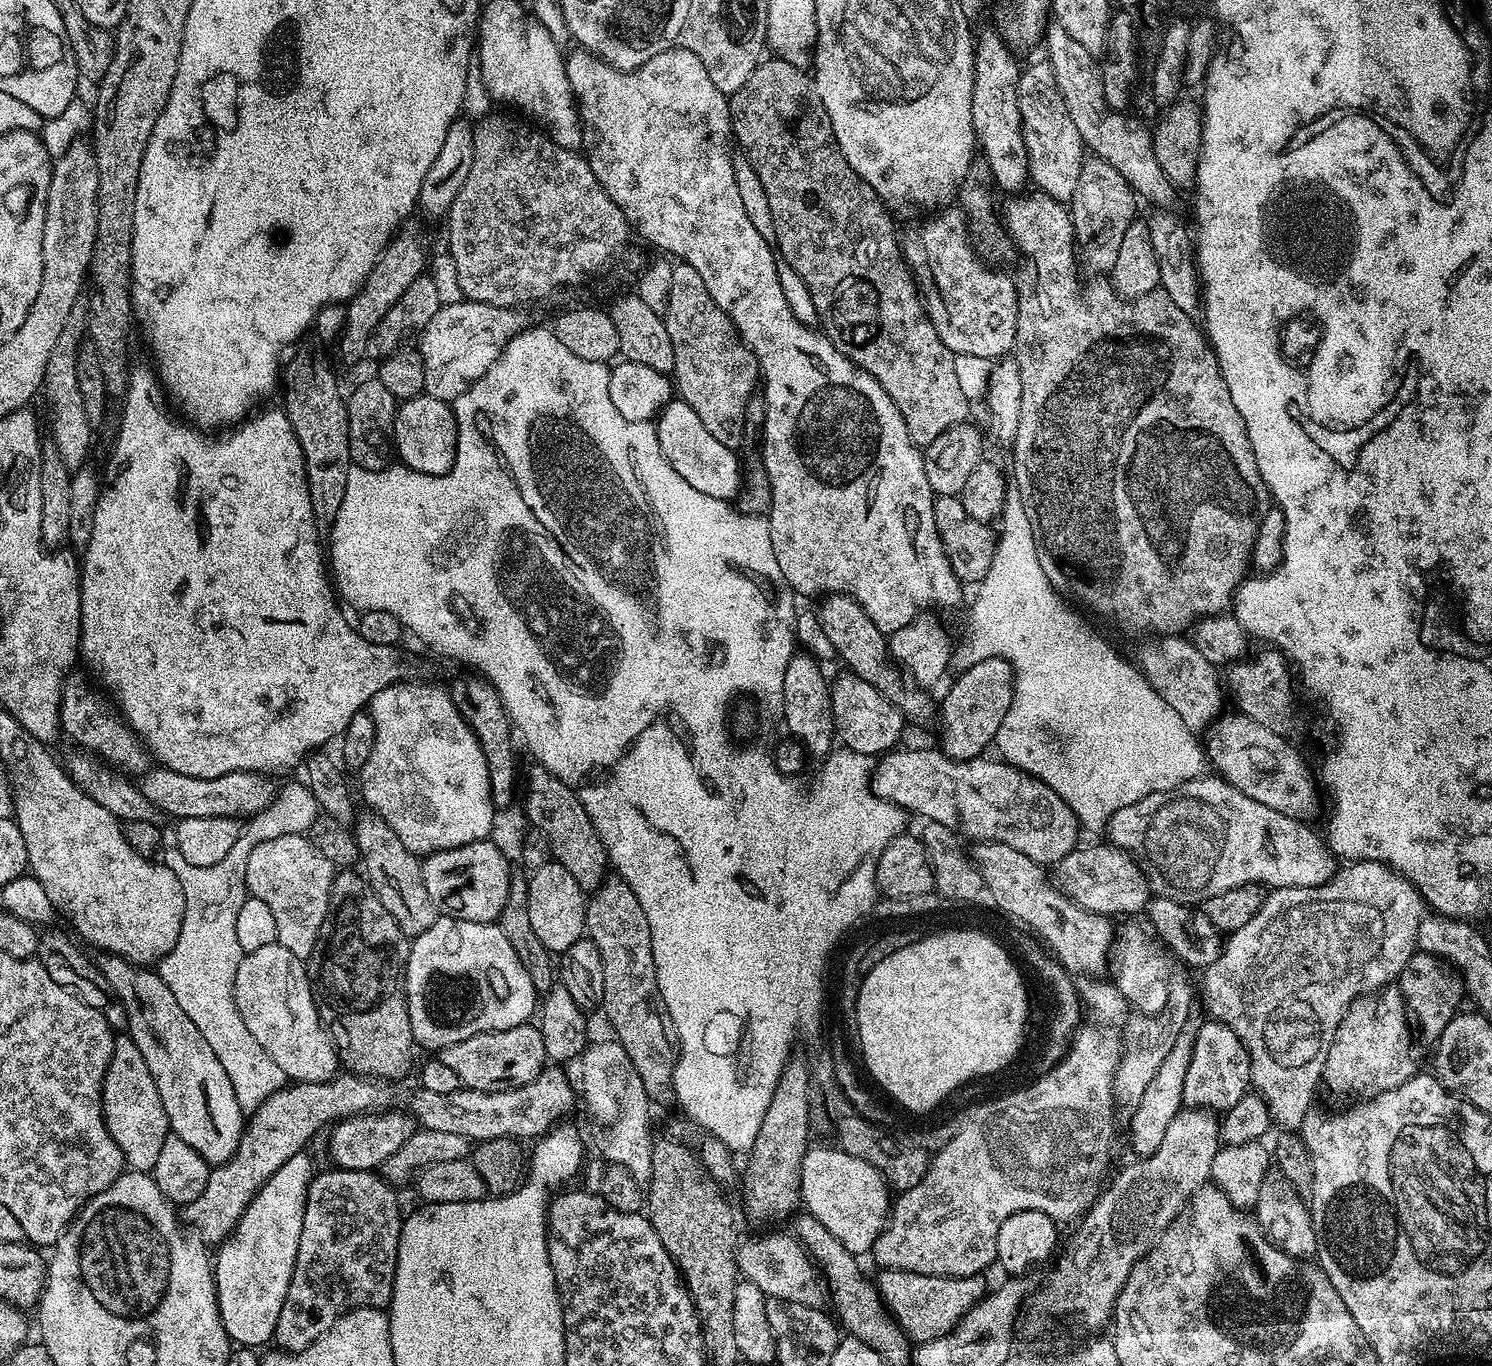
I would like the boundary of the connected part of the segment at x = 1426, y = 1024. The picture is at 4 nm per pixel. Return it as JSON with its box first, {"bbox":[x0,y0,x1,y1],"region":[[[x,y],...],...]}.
{"bbox":[1398,951,1465,1042],"region":[[[1416,951],[1406,962],[1398,977],[1398,987],[1404,1007],[1408,1009],[1414,1032],[1429,1042],[1440,1039],[1442,1030],[1452,1021],[1452,1017],[1461,1011],[1460,999],[1465,999],[1464,982],[1460,979],[1455,968],[1442,960],[1439,956],[1431,956],[1429,952]]]}

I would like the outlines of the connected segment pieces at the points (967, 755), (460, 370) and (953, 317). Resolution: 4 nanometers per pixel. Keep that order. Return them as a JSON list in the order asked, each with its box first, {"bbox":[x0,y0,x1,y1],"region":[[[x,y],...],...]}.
[{"bbox":[938,658,1015,760],"region":[[[1000,658],[983,659],[974,666],[963,669],[960,677],[948,688],[944,701],[938,704],[938,721],[940,720],[940,743],[938,748],[950,759],[968,760],[985,755],[985,748],[995,741],[998,727],[1002,724],[1006,712],[1013,701],[1013,690],[1015,688],[1015,672],[1012,664]]]},{"bbox":[418,298,530,402],"region":[[[456,298],[441,306],[418,336],[418,351],[424,363],[424,392],[439,400],[455,402],[494,366],[508,342],[529,327],[530,320],[524,312],[527,311],[499,308],[467,298]]]},{"bbox":[900,206,1018,361],"region":[[[948,206],[929,215],[925,220],[928,220],[925,224],[916,224],[905,232],[903,229],[900,250],[909,268],[914,270],[914,279],[922,293],[924,310],[934,330],[938,330],[938,338],[942,338],[945,346],[957,356],[977,355],[990,361],[1007,357],[1016,346],[1018,326],[1016,280],[1004,272],[995,272],[992,268],[984,272],[983,262],[976,257],[977,245],[974,243],[974,236],[963,208]]]}]

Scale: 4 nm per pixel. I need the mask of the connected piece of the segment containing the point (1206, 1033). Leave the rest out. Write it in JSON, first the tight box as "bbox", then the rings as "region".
{"bbox":[1182,1018,1252,1114],"region":[[[1208,1018],[1205,1021],[1204,1025],[1201,1023],[1196,1029],[1190,1066],[1186,1069],[1186,1080],[1182,1082],[1184,1104],[1189,1109],[1205,1109],[1224,1114],[1249,1091],[1252,1082],[1250,1056],[1230,1026],[1221,1020]]]}

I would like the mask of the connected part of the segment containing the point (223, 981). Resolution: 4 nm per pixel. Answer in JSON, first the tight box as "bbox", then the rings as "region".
{"bbox":[158,782,319,1116],"region":[[[302,782],[288,784],[277,791],[275,799],[258,815],[251,817],[228,854],[208,867],[192,866],[175,846],[163,849],[162,862],[173,870],[182,885],[184,910],[180,915],[175,946],[158,964],[160,977],[170,992],[197,1027],[210,1050],[222,1063],[227,1078],[234,1088],[239,1108],[246,1116],[287,1085],[284,1070],[262,1049],[250,1030],[246,1029],[233,998],[234,980],[244,953],[235,933],[238,913],[247,900],[245,886],[246,863],[251,851],[260,842],[280,838],[285,834],[307,833],[319,815],[313,794]]]}

